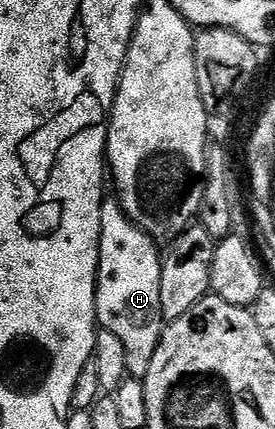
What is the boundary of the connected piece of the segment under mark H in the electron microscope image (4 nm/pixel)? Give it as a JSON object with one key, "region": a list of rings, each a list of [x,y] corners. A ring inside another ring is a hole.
{"region":[[[105,200],[100,220],[100,262],[96,272],[96,319],[100,329],[110,331],[122,339],[122,347],[126,347],[126,367],[133,378],[143,379],[146,371],[150,371],[150,359],[154,359],[154,351],[164,334],[166,318],[162,311],[162,249],[146,231],[142,231],[124,213],[119,200]]]}

